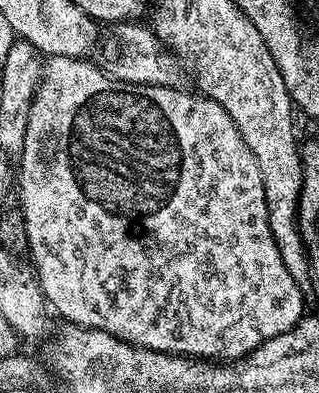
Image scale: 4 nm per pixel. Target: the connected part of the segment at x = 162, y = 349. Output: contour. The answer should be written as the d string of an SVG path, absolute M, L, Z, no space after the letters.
M64 56L47 57L42 72L42 82L34 94L34 99L28 112L28 132L24 132L24 148L16 162L16 194L22 197L20 213L22 223L26 226L25 245L27 247L30 246L31 259L29 258L29 261L32 263L38 287L42 289L42 294L47 300L49 309L53 313L55 310L62 317L62 320L65 320L69 325L83 326L86 330L103 330L119 338L121 342L126 342L139 350L155 350L160 354L177 354L199 360L232 362L245 358L246 355L251 354L256 348L260 348L260 344L272 340L274 336L280 336L284 332L288 332L303 318L303 287L292 276L292 272L288 272L288 268L284 268L284 260L280 256L280 248L276 248L276 240L272 236L272 228L268 224L268 204L264 196L264 180L260 172L260 164L256 164L256 156L252 156L252 148L248 148L248 144L244 144L244 136L240 136L236 124L232 124L232 116L228 116L228 112L224 112L224 108L220 108L220 104L216 104L212 99L203 96L201 93L193 92L194 94L189 94L188 91L182 89L172 86L145 86L144 84L121 82L119 78L114 77L113 73L106 71L105 74L104 71L97 70L90 63L90 60L65 58Z

